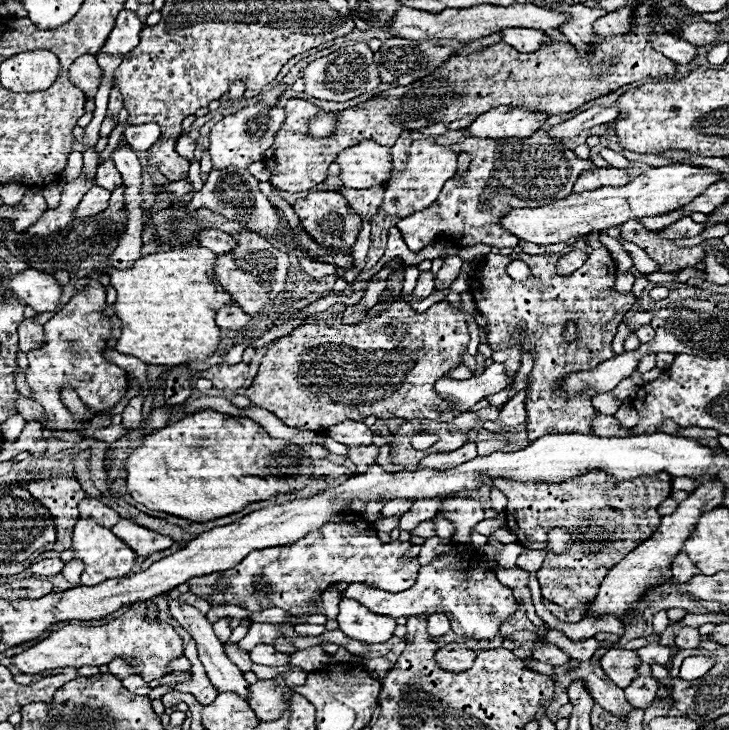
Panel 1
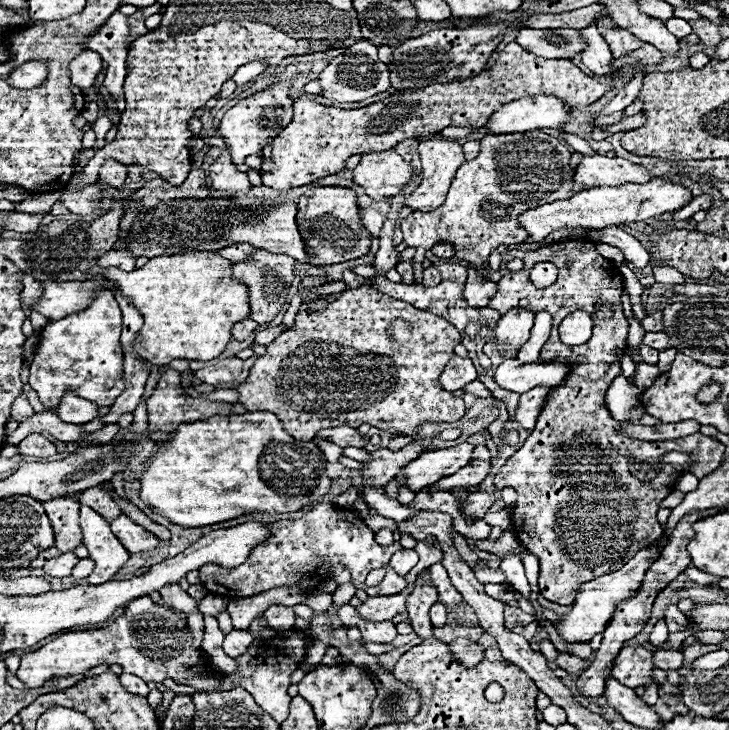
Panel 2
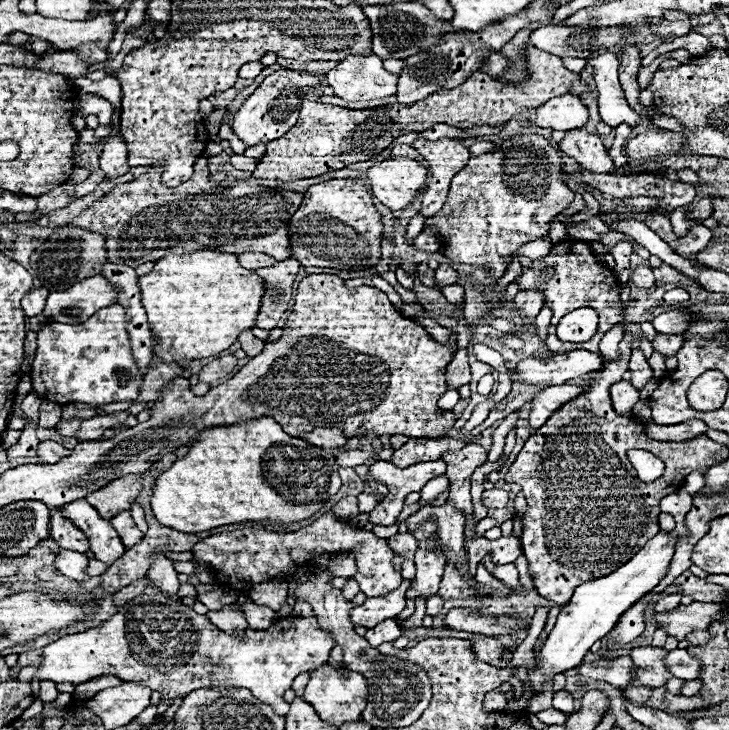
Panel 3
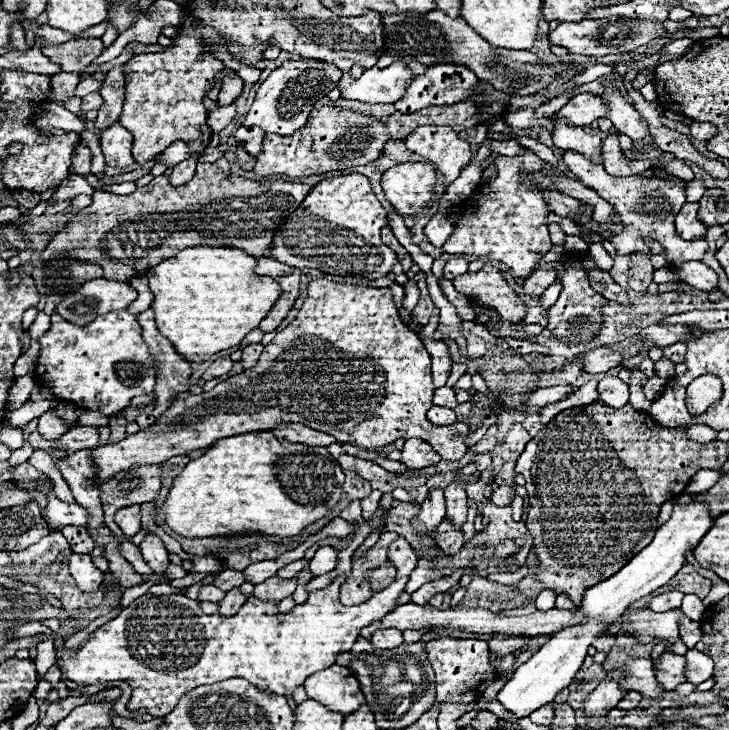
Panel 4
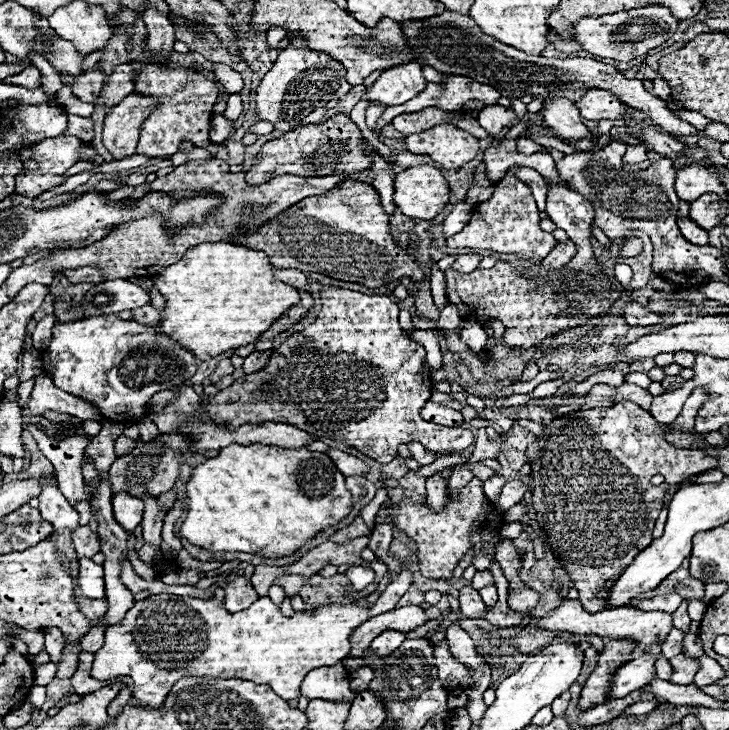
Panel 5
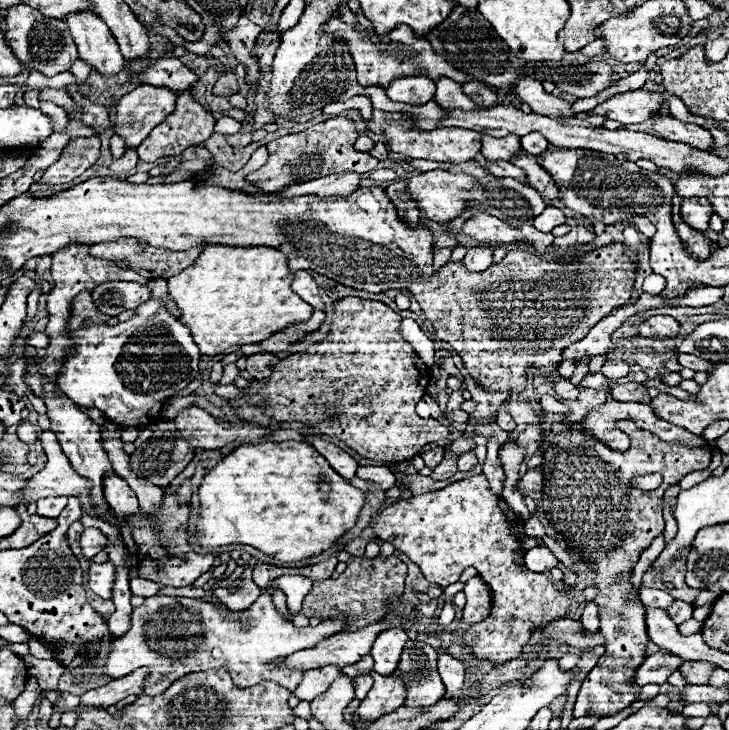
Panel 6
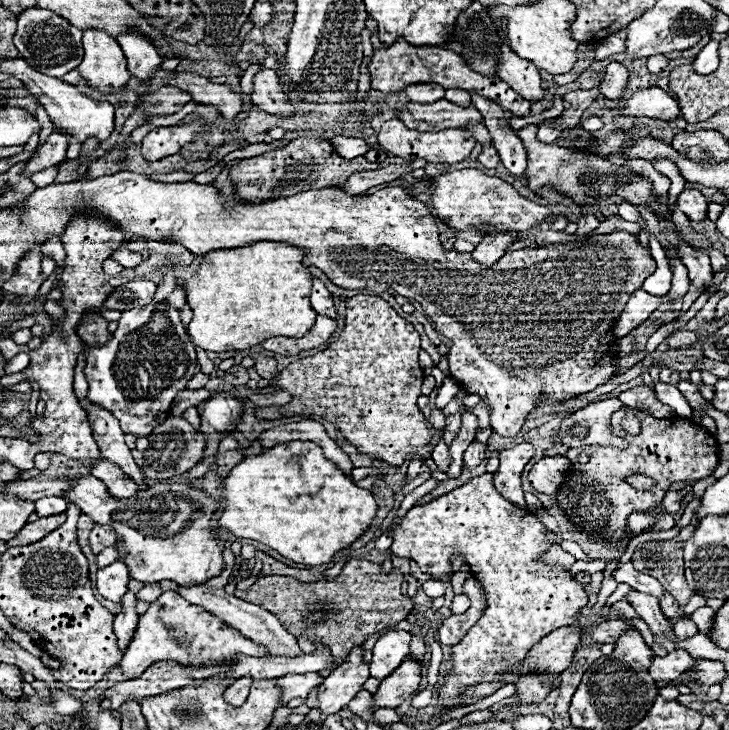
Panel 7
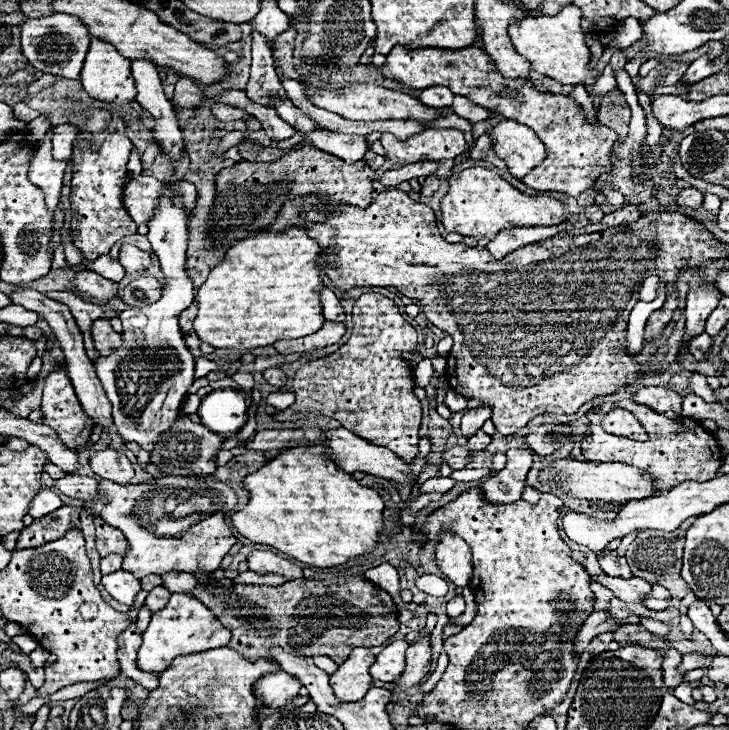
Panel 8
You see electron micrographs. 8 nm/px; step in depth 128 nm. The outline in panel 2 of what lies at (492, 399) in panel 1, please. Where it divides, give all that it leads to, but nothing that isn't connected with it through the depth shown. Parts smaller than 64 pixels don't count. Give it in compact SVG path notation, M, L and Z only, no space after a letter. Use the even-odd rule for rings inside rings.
M474 380L474 382L466 384L466 386L464 386L464 392L474 394L474 396L478 396L478 398L492 398L492 392L490 392L490 390L486 390L486 388L484 388L484 384L482 384L482 382L478 382L478 380Z

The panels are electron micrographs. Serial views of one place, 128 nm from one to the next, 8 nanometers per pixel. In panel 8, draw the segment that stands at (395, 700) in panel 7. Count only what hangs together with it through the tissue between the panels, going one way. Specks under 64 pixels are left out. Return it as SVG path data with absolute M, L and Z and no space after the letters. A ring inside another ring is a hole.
M422 636L418 642L408 646L406 668L400 674L400 678L392 682L394 684L392 692L406 692L406 690L410 690L412 686L418 686L424 680L424 676L430 670L430 658L432 658L428 640L430 640L430 636Z

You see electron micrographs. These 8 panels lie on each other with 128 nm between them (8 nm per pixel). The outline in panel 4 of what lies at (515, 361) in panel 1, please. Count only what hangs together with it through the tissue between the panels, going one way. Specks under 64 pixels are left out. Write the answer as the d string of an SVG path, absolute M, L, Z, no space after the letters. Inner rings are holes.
M550 262L550 264L540 264L540 268L524 282L522 292L524 292L526 296L530 296L532 300L538 300L538 298L544 294L544 290L546 290L550 284L554 284L554 280L556 280L556 274L554 274L554 270L552 270L552 262Z

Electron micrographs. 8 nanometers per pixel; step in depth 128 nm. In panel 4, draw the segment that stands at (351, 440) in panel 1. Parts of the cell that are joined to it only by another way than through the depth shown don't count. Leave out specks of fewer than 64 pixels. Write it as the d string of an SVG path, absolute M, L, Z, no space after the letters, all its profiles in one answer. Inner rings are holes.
M288 424L288 426L276 426L272 428L272 432L278 438L284 438L288 442L294 444L306 444L306 446L330 446L336 442L334 436L326 434L326 432L318 432L300 424Z

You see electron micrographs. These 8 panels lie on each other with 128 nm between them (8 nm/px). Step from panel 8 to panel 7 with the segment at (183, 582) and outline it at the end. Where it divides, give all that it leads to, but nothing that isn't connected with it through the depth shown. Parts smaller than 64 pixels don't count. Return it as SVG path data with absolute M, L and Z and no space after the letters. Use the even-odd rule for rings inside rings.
M198 584L198 586L180 586L180 596L186 598L188 602L196 604L196 606L202 606L206 608L210 614L218 616L224 624L236 628L240 634L252 638L254 642L260 642L264 646L268 646L268 650L272 650L272 656L276 654L284 654L284 656L292 656L292 654L300 654L300 648L298 648L298 642L296 638L282 628L282 624L278 622L278 618L274 614L270 614L268 610L252 604L252 602L246 602L242 598L236 598L236 596L228 596L222 588L206 588L204 584Z

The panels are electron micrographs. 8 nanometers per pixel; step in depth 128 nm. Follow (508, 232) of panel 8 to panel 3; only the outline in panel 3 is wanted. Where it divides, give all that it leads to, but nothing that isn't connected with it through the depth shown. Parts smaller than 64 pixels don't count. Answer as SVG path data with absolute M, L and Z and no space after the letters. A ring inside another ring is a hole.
M440 264L438 270L436 270L436 274L434 274L434 278L436 278L436 286L438 288L450 286L450 284L456 282L456 270L452 270L448 264Z

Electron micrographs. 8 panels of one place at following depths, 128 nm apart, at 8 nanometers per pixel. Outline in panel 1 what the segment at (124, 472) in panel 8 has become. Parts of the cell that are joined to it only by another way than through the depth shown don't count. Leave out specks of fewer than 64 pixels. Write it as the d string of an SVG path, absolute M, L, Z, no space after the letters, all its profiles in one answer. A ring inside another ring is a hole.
M120 520L116 526L112 526L112 532L118 538L124 538L124 542L128 542L128 546L132 546L132 550L136 550L136 554L140 556L150 556L154 552L160 552L172 546L170 536L162 536L130 520Z

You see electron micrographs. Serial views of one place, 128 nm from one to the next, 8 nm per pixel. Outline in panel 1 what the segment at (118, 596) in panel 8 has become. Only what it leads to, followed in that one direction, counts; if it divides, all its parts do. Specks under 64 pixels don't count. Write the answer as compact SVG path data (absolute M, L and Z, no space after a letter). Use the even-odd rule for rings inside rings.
M48 558L48 560L40 560L36 564L30 566L32 574L38 576L38 578L50 578L50 576L58 576L62 574L62 568L64 568L64 562L60 558Z

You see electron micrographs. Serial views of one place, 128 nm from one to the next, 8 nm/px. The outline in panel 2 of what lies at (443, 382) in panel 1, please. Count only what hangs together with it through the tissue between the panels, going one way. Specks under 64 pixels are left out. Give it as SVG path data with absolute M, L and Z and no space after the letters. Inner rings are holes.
M516 358L504 360L494 370L494 380L500 388L522 394L534 386L558 386L566 378L568 364L566 362L534 362L522 364Z

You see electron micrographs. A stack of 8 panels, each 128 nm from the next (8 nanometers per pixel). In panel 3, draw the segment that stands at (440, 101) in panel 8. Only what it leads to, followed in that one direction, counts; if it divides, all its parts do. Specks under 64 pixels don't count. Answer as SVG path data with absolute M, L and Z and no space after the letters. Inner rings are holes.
M348 54L336 68L326 74L328 86L346 102L386 98L396 94L396 74L384 70L376 54Z

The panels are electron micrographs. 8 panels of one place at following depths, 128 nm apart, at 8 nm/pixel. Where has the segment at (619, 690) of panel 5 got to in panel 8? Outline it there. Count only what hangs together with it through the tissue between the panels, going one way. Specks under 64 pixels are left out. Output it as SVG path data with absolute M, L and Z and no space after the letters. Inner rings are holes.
M692 652L692 654L684 654L684 656L682 656L682 662L680 662L680 666L678 666L678 672L684 674L684 672L690 672L690 670L702 668L702 666L704 666L704 656Z

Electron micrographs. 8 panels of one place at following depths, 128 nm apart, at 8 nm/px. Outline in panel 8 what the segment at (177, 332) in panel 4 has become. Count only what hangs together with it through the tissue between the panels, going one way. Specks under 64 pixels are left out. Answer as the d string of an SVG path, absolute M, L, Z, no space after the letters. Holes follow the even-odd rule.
M288 228L288 232L262 232L262 234L256 234L254 238L246 238L246 240L240 240L236 246L232 246L226 254L224 254L224 260L212 268L210 276L206 278L206 282L200 286L200 290L196 292L196 302L198 302L198 316L194 320L194 330L198 334L198 338L214 348L224 348L224 350L248 350L248 348L258 348L258 346L268 346L276 340L296 340L296 338L304 338L316 330L320 330L320 326L324 324L324 316L320 314L320 290L324 288L322 280L320 280L320 274L318 274L318 258L320 254L320 246L316 240L308 238L306 230L302 228Z

